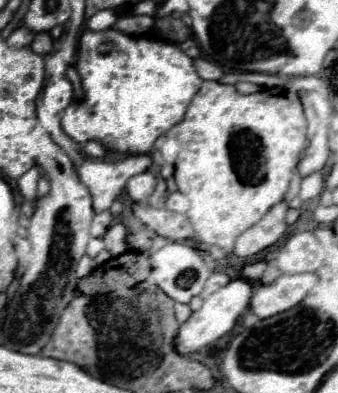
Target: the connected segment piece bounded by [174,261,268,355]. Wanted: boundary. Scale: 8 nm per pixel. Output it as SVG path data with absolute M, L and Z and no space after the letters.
M258 261L258 263L244 265L244 267L230 279L228 285L224 285L224 287L220 287L216 293L212 293L212 295L204 301L204 305L202 305L198 311L194 311L186 323L180 325L180 331L178 331L176 339L174 339L174 345L176 345L178 353L190 355L190 353L200 351L200 349L204 349L204 347L208 347L208 345L214 345L222 335L226 335L226 333L234 327L234 323L238 321L238 317L246 311L246 307L248 307L248 303L250 303L250 297L252 297L252 291L254 291L254 283L260 281L260 277L262 277L262 273L266 271L266 267L268 267L266 261Z

